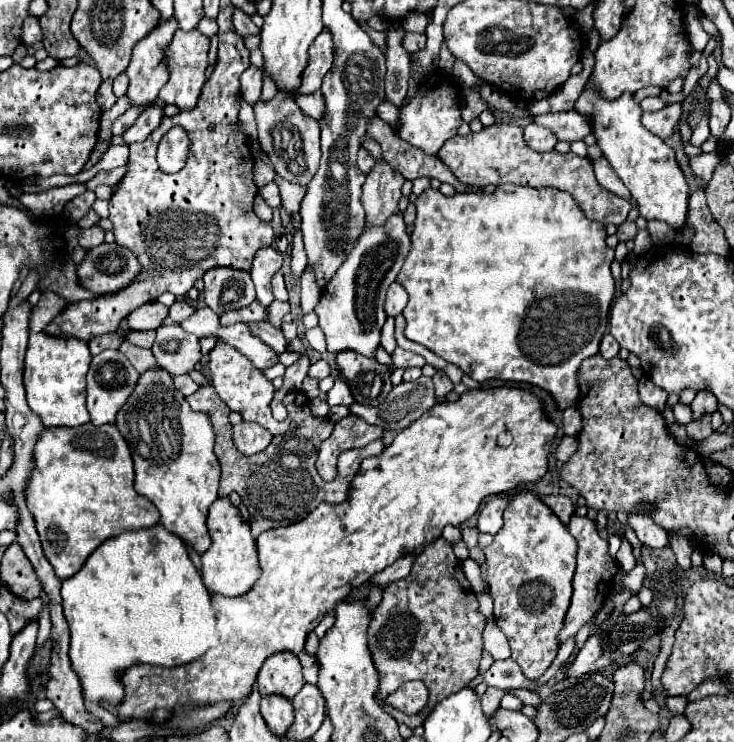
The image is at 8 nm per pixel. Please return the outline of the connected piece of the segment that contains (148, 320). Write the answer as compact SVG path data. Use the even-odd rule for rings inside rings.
M150 301L150 303L144 303L142 307L138 307L136 311L132 311L126 321L128 321L128 327L130 329L158 329L164 319L168 317L168 307L158 303L158 301Z

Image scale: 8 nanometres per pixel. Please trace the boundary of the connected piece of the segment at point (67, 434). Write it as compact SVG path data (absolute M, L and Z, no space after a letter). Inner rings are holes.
M86 423L82 427L48 427L38 435L38 441L34 445L34 467L30 471L28 483L26 483L26 505L36 521L36 531L42 541L42 549L50 565L54 567L56 575L60 579L72 577L78 567L84 565L86 557L108 537L118 535L122 531L132 531L138 527L152 527L158 523L158 511L150 503L150 499L138 495L134 491L134 469L132 469L132 455L128 449L128 443L122 439L120 431L116 433L116 425L102 425L94 427L92 423ZM88 433L92 439L84 441L82 435ZM78 451L92 453L92 457L74 455Z

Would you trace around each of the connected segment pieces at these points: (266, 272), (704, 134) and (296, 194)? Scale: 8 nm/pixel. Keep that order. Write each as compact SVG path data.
M264 247L262 251L258 251L258 255L254 255L254 263L252 263L252 281L256 287L256 299L268 307L274 297L272 297L272 289L270 289L270 279L272 275L282 267L284 259L282 253L276 251L274 247Z
M704 116L701 119L700 123L693 130L690 140L693 146L700 147L709 137L710 130L708 122L709 122L709 117Z
M276 175L276 177L274 177L274 183L276 183L276 185L278 185L278 189L280 189L284 211L286 211L288 215L298 213L298 209L300 209L300 201L304 199L304 187L294 185L294 183L286 181L286 179L282 179L280 175Z

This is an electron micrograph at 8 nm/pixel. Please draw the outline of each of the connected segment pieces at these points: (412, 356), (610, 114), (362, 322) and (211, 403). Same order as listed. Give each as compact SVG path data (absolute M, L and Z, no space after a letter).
M396 347L394 349L394 353L390 355L392 357L392 365L398 369L398 367L422 367L426 361L420 357L420 355L416 355L416 353L410 353L410 351L404 351L404 349L400 349L400 347Z
M592 87L582 91L578 101L574 103L574 109L584 117L592 117L592 135L596 137L602 155L608 159L616 175L630 189L634 201L640 207L640 215L646 221L662 219L670 227L680 229L686 221L688 211L688 183L676 163L674 151L640 123L642 109L634 101L634 95L626 93L610 101L602 99L602 95L598 95L598 91L594 91Z
M402 213L392 215L384 225L378 225L378 227L374 227L370 223L364 225L362 235L358 235L358 239L354 241L354 245L350 249L350 255L346 255L346 263L342 263L342 267L338 267L338 271L334 273L334 279L330 279L330 283L326 285L326 291L322 291L320 303L314 309L316 315L320 317L320 329L326 335L330 353L352 349L366 357L374 357L374 349L380 345L380 329L386 321L386 315L384 315L386 289L390 287L390 283L396 281L396 275L402 269L408 251L410 251L410 237L406 233Z
M200 387L194 395L186 397L186 401L194 411L202 411L202 413L210 415L210 419L212 419L212 425L216 431L214 453L218 455L218 461L222 465L218 497L228 497L230 493L238 493L242 497L242 503L248 507L248 513L250 513L250 529L252 529L254 539L268 529L286 527L286 525L294 525L294 523L302 521L320 503L334 503L334 505L342 503L346 499L350 481L354 479L354 475L360 469L360 463L366 457L380 453L378 451L380 443L372 443L364 449L344 451L340 455L340 467L338 467L336 479L330 483L324 483L322 477L318 475L314 463L318 457L318 447L324 439L330 437L334 423L330 423L328 419L322 419L322 417L312 417L306 393L290 391L282 401L284 407L288 409L288 417L296 423L296 429L292 429L284 435L276 435L264 451L250 455L250 457L242 455L234 447L234 439L230 435L232 425L228 421L230 409L222 403L222 399L216 395L214 389Z

